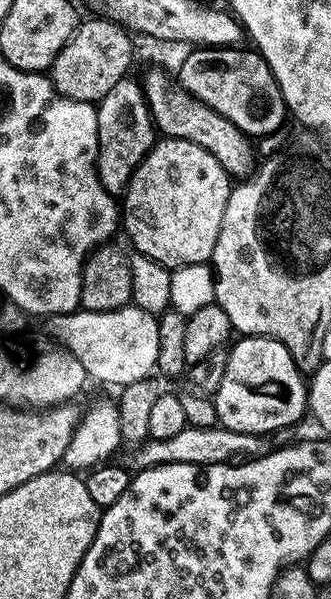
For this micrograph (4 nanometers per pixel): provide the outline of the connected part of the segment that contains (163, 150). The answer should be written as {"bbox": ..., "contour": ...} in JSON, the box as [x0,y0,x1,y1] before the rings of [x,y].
{"bbox":[122,140,225,271],"contour":[[[161,140],[152,148],[152,152],[131,174],[132,182],[128,185],[128,198],[122,201],[122,229],[132,240],[132,249],[148,256],[154,263],[175,271],[191,265],[209,264],[218,247],[218,235],[222,231],[221,210],[225,198],[212,197],[211,165],[214,158],[198,143],[189,141]]]}

